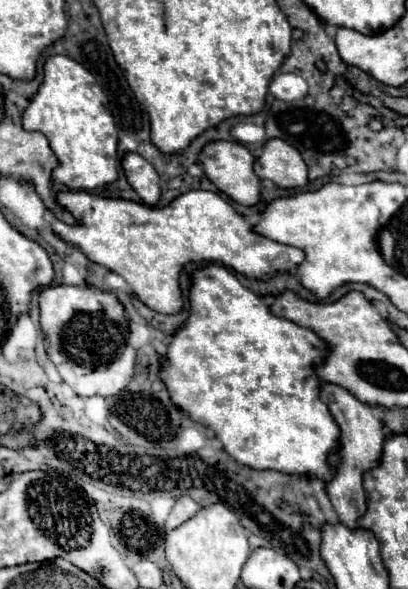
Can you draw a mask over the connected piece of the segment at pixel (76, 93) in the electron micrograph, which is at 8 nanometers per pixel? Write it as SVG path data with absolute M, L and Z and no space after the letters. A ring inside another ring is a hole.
M53 55L45 61L43 85L23 111L23 129L43 133L61 163L53 171L53 179L73 191L91 191L117 181L119 137L115 119L105 103L103 89L81 63L65 55Z

